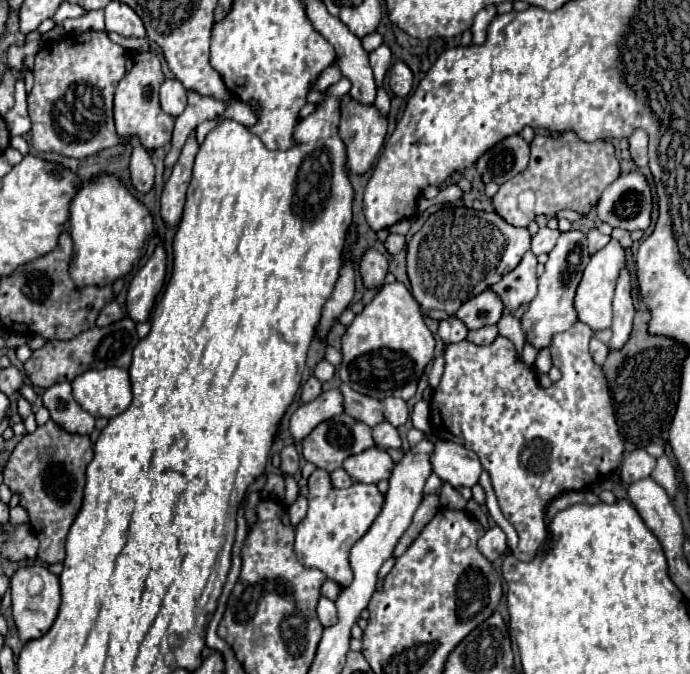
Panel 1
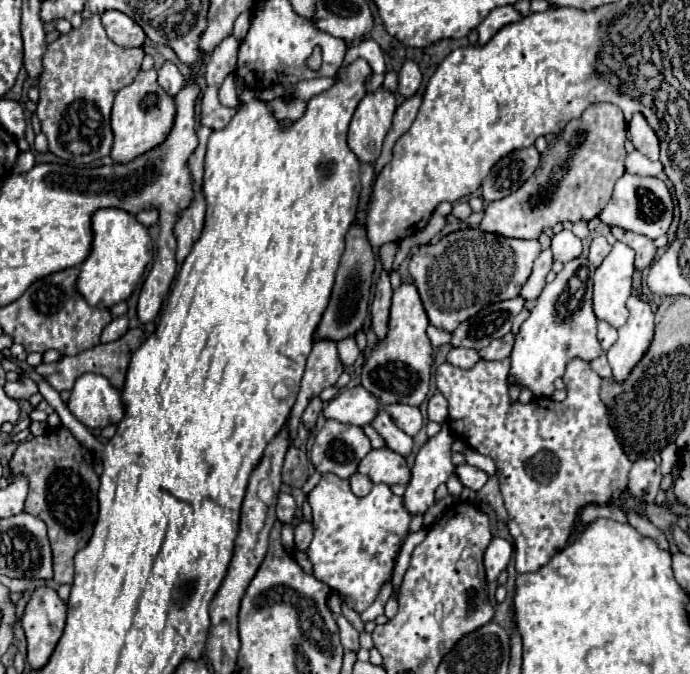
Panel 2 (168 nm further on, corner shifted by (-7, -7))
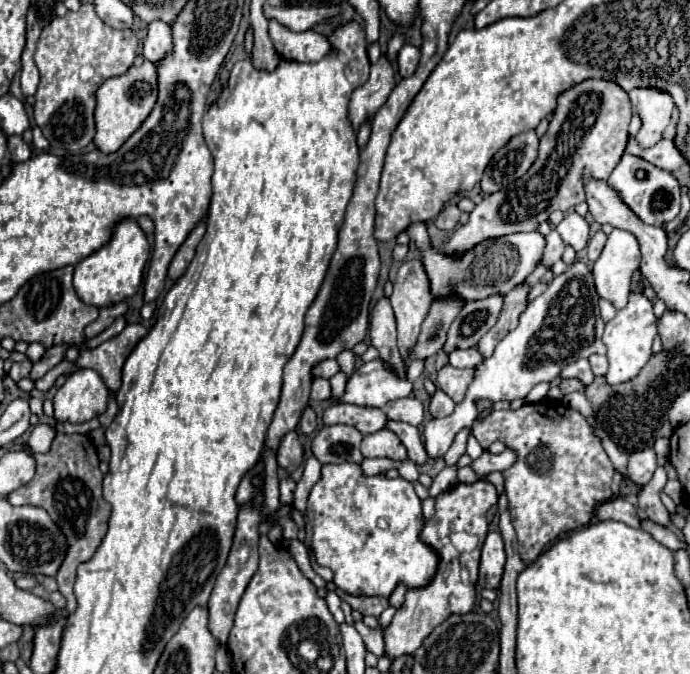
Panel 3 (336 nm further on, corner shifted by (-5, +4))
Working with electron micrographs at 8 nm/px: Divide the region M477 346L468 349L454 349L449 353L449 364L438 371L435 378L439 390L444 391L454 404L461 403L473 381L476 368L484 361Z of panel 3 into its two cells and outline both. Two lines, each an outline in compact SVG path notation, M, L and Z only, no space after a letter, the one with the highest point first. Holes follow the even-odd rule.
M477 346L468 349L454 349L453 352L449 353L449 365L458 369L477 367L484 359L485 357L482 357L481 353L478 352Z
M446 364L438 371L435 378L436 385L454 401L454 404L461 403L473 381L476 368L458 369Z

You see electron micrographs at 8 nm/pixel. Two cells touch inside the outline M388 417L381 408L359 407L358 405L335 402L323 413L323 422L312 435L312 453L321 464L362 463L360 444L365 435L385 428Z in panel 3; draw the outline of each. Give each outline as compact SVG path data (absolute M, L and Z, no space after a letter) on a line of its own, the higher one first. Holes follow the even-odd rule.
M336 401L324 411L321 425L352 425L365 436L385 428L387 420L381 408L359 407Z
M335 424L320 425L318 430L312 435L312 453L321 464L339 464L339 463L362 463L363 455L360 451L360 444L364 435L358 432L358 429L352 425Z

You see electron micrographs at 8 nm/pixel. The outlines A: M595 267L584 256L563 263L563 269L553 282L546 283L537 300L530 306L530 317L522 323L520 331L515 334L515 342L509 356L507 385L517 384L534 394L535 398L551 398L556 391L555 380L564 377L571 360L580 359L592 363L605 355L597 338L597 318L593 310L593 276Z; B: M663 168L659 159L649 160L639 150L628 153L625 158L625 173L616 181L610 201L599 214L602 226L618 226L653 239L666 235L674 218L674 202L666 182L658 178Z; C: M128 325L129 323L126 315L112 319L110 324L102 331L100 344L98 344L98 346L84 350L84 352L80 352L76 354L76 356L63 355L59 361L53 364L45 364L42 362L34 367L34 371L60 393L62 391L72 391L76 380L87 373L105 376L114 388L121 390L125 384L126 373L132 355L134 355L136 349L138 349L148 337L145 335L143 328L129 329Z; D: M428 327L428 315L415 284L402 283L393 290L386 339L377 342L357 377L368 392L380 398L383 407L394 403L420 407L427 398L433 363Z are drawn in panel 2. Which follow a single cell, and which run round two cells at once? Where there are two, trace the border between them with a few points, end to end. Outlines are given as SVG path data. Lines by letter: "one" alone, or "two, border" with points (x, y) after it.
A: one
B: two, border (625, 173), (641, 175), (657, 177)
C: two, border (128, 328), (117, 339), (100, 343)
D: one

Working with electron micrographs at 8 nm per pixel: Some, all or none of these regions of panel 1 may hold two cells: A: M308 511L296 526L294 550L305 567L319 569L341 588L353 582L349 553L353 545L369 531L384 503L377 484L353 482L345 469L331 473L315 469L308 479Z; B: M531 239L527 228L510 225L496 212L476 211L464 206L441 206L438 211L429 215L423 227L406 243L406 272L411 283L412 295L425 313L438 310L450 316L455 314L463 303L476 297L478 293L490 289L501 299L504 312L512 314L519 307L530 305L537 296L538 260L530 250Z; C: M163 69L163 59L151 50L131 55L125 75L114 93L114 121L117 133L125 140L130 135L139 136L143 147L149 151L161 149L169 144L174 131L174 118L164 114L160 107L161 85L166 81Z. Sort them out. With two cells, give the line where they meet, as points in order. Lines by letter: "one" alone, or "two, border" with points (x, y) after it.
A: two, border (330, 473), (329, 480), (334, 486), (346, 487), (354, 482)
B: two, border (529, 249), (511, 270), (488, 288)
C: one

